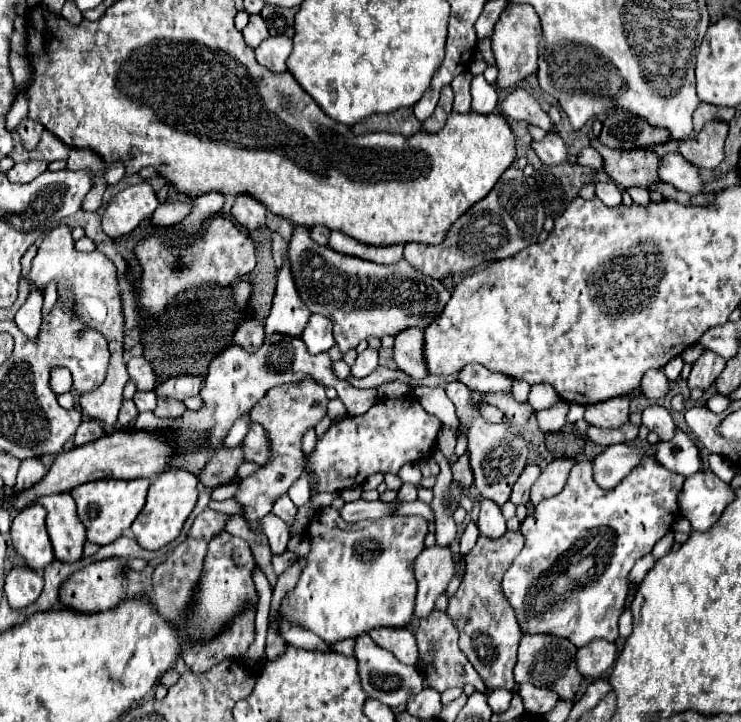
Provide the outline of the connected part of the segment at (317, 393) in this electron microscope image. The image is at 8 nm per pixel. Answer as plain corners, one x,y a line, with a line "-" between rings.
305,377
299,383
285,383
277,385
267,391
267,395
251,409
251,421
263,425
267,433
271,433
271,447
273,459
269,465
263,465
255,475
239,481
237,503
245,507
247,523
257,529
257,519
271,511
271,503
289,491
289,487
303,475
305,455
301,449
301,439
309,429
315,429
317,423
327,415
329,397
325,395
325,385
315,381
313,377

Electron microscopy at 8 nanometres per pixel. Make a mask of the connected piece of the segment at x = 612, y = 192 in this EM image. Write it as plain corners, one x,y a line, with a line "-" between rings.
609,181
609,183
595,183
595,195
607,207
619,207
621,205
621,189
613,181

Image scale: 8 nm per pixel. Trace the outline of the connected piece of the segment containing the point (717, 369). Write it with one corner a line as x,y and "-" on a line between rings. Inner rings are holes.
703,349
701,357
693,363
693,369
691,369
691,375
687,379
689,387
701,387
701,389
709,389
715,381
715,377
723,371
725,367
725,361
721,355
717,355
715,351
709,351
709,349

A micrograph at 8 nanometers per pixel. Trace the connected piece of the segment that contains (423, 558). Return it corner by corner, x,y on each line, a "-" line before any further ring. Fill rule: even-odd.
431,547
423,549
415,559
415,579
417,579
417,597
415,597
415,619
429,617
435,609
435,601
445,593
451,577
455,575
453,551
449,547

